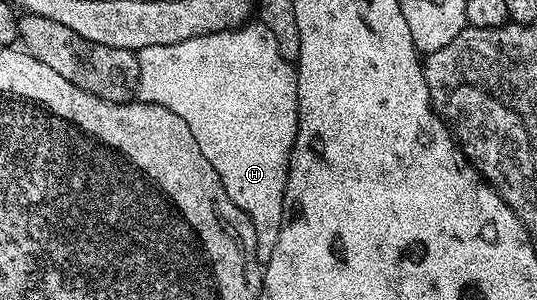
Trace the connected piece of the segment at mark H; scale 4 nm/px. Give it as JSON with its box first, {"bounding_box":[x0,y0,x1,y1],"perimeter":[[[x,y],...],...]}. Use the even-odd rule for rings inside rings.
{"bounding_box":[137,22,297,262],"perimeter":[[[246,22],[240,26],[231,27],[224,32],[212,32],[199,38],[191,38],[187,42],[175,42],[171,46],[147,46],[137,52],[139,62],[139,82],[137,87],[144,103],[163,106],[166,112],[179,114],[185,123],[185,128],[191,130],[193,143],[199,146],[202,157],[215,170],[219,183],[224,187],[228,198],[234,202],[238,209],[251,218],[254,228],[255,242],[257,243],[257,259],[264,262],[271,258],[271,250],[275,250],[275,242],[279,238],[281,219],[283,218],[283,194],[285,183],[289,177],[289,156],[293,153],[293,143],[297,137],[297,70],[296,67],[283,54],[279,54],[279,42],[275,42],[275,34],[267,30],[267,26],[260,22]]]}

